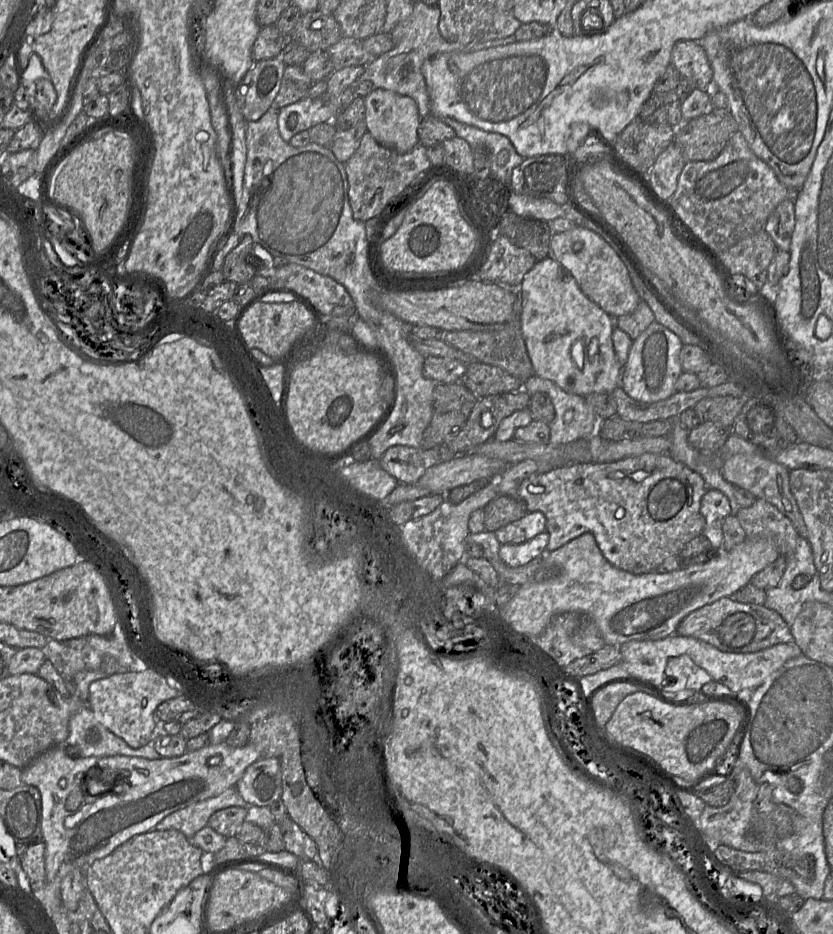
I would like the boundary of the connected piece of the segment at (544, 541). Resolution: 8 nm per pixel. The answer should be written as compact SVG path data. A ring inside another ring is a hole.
M545 531L519 544L502 544L499 549L501 560L510 567L524 565L540 556L547 547L549 534Z

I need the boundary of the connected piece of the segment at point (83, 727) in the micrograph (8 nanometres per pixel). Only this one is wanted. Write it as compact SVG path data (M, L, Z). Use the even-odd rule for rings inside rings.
M87 704L83 706L69 720L69 734L64 744L73 745L80 751L80 757L108 757L108 756L127 756L139 757L148 760L157 760L162 758L154 748L155 740L148 742L145 746L133 749L124 740L114 735L99 723L91 708Z

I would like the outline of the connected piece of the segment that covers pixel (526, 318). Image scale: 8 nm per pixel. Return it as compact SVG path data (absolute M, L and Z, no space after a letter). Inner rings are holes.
M552 257L538 260L525 274L519 287L522 298L521 333L537 376L582 397L592 393L611 394L620 387L623 365L618 362L613 348L614 325L611 316L582 292L575 278L563 265Z

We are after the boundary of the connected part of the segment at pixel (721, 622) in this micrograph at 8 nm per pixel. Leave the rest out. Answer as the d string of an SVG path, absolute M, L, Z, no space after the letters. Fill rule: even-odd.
M721 598L692 611L679 623L676 634L700 639L719 650L734 653L757 652L779 643L794 642L790 626L776 611L760 604Z

